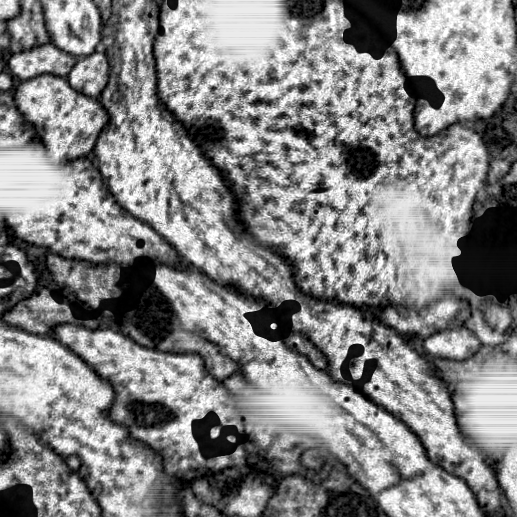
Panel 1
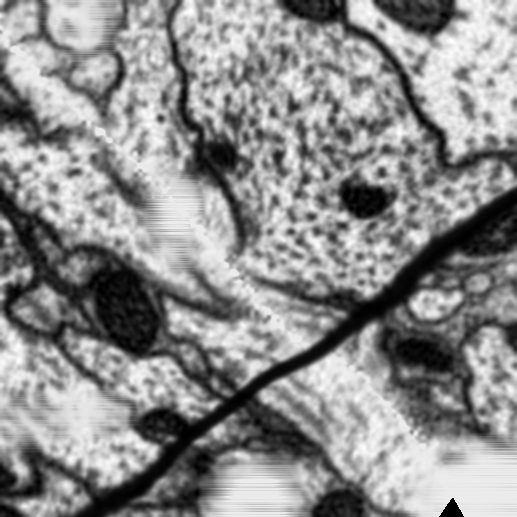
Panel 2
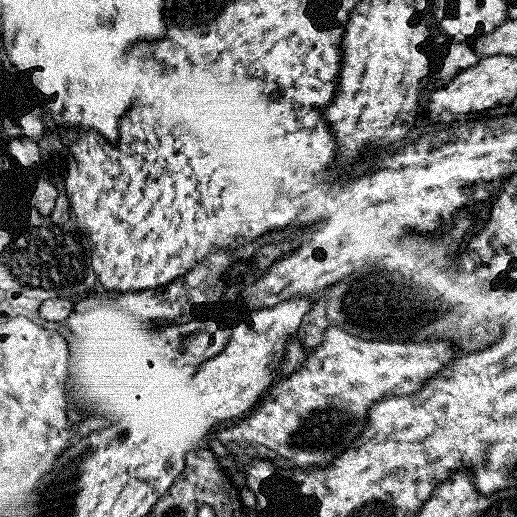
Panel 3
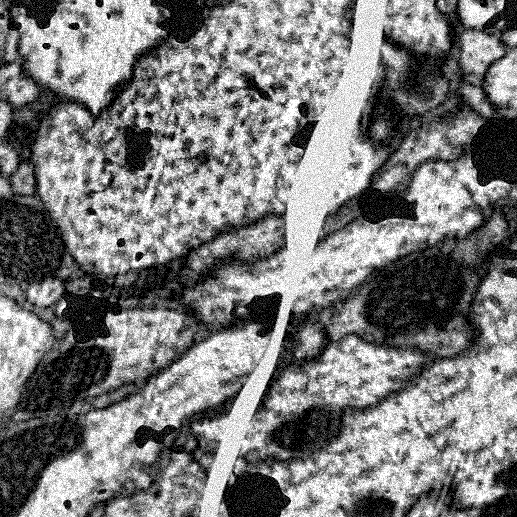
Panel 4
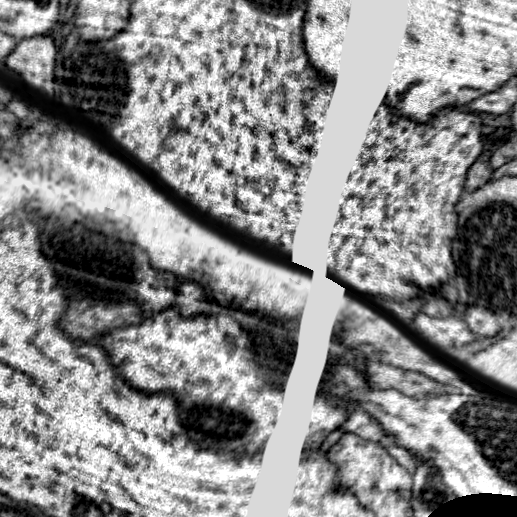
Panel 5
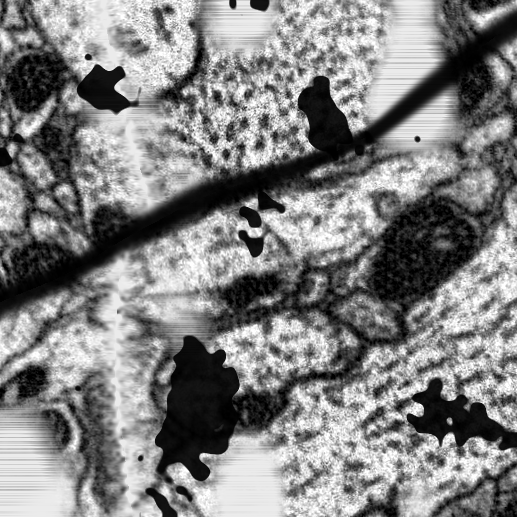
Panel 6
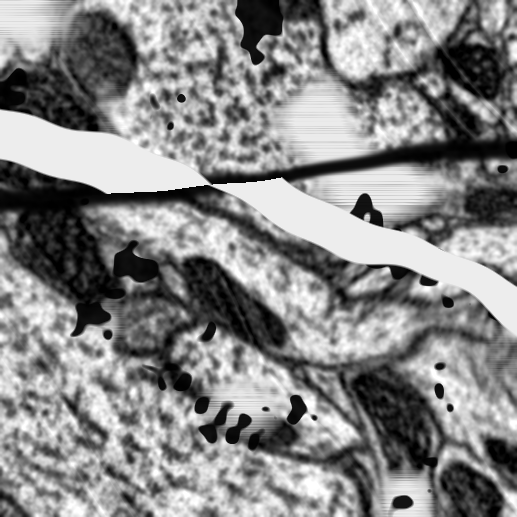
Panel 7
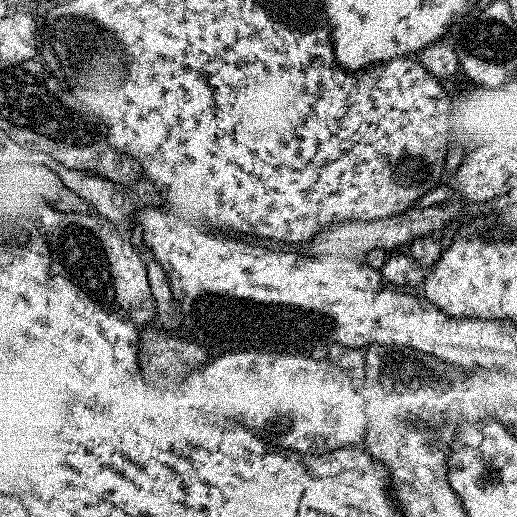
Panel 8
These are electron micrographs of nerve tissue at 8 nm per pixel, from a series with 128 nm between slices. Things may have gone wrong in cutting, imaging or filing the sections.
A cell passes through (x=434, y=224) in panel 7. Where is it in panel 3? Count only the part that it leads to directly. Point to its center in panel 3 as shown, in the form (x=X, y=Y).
(x=55, y=310)

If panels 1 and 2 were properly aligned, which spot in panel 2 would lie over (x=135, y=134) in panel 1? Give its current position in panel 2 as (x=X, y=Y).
(x=158, y=146)

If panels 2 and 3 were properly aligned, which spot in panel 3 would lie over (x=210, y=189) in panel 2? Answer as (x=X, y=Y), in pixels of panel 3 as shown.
(x=295, y=155)

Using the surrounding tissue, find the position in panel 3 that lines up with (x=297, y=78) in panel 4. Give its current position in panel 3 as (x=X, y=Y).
(x=294, y=74)

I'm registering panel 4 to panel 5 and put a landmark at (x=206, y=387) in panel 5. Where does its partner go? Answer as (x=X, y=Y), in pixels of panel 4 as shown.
(x=295, y=403)

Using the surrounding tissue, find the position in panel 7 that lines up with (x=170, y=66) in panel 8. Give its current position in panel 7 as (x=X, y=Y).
(x=163, y=59)

